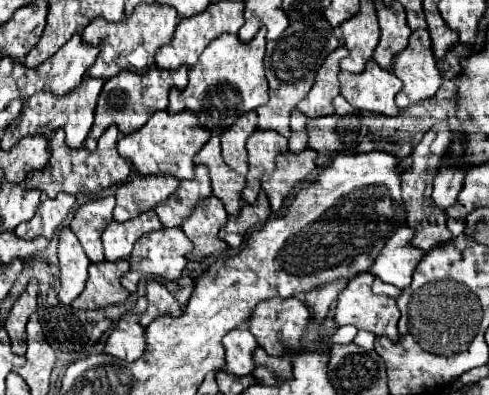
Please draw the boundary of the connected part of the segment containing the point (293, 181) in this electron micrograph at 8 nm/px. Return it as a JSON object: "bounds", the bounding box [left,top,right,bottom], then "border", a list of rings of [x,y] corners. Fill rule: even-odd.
{"bounds":[261,149,315,211],"border":[[[305,149],[301,153],[285,151],[275,161],[275,171],[261,177],[261,187],[267,193],[273,211],[279,211],[289,191],[315,171],[315,151]]]}

